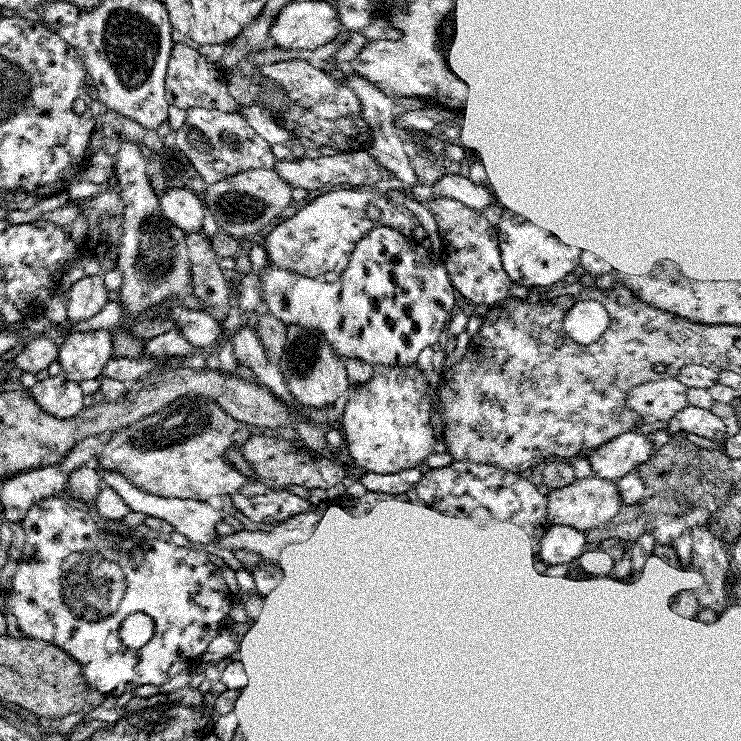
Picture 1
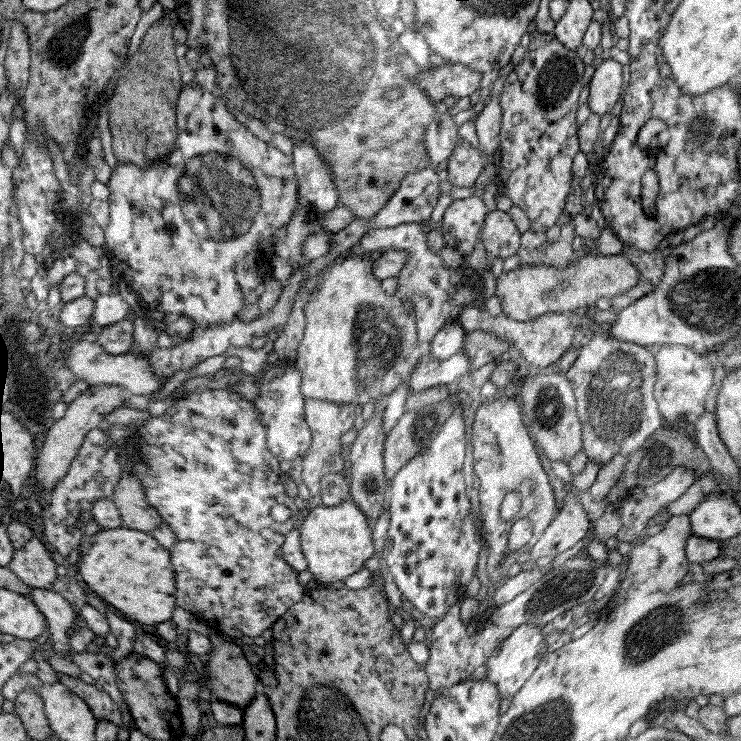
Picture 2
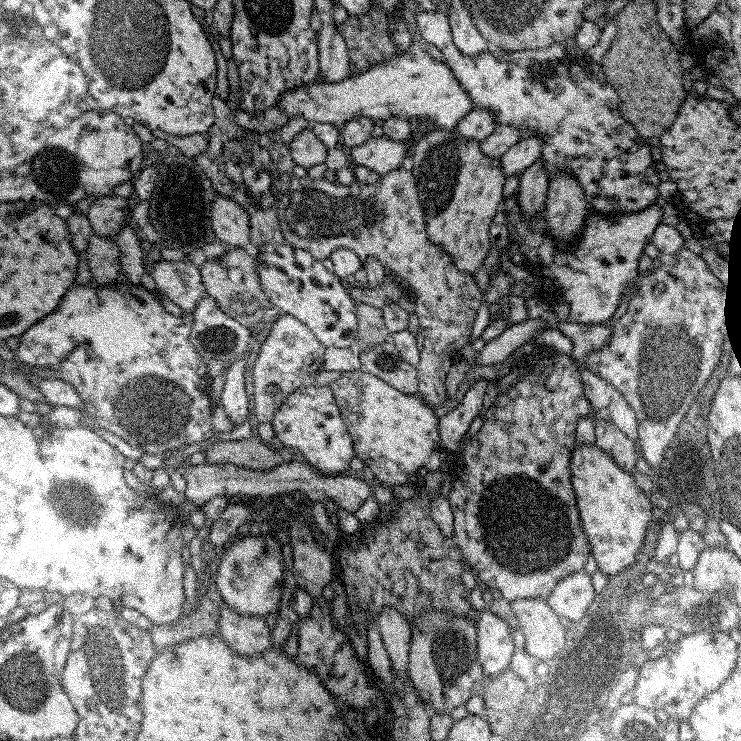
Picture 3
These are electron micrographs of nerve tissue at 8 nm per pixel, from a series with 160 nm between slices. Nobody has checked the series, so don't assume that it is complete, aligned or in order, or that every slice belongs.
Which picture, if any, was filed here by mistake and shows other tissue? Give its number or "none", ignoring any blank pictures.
none

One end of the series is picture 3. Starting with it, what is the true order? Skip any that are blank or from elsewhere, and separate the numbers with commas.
3, 1, 2

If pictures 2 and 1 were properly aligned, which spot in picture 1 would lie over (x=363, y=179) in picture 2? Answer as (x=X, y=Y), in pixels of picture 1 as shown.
(x=42, y=453)

